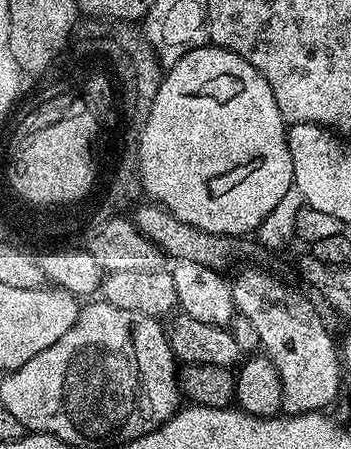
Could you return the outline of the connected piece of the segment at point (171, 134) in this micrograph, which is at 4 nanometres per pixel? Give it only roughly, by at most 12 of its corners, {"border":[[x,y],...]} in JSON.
{"border":[[212,45],[141,127],[144,194],[240,237],[294,187],[271,85]]}

